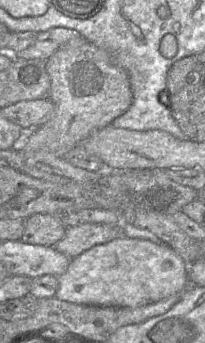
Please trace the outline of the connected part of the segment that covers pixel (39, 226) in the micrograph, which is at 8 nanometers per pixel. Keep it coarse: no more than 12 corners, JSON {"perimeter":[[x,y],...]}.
{"perimeter":[[51,214],[25,220],[21,241],[54,247],[67,227]]}

